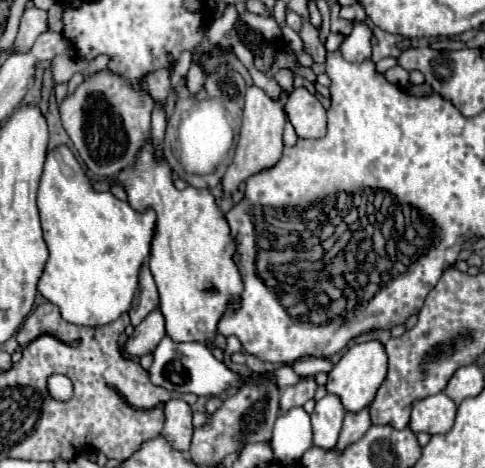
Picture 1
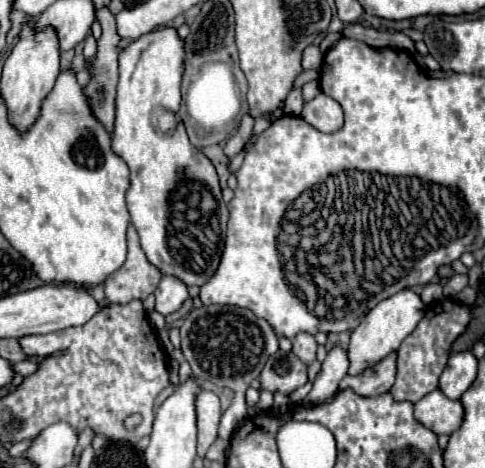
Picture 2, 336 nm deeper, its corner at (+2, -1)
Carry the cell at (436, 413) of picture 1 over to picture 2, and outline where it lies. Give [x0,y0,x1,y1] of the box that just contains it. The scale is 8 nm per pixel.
[414,389,464,435]

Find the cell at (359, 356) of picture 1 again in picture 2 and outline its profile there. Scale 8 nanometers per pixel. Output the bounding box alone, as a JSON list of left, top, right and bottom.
[348,289,426,375]

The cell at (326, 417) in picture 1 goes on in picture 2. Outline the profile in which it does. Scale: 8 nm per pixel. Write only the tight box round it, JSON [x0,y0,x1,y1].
[306,347,348,405]

